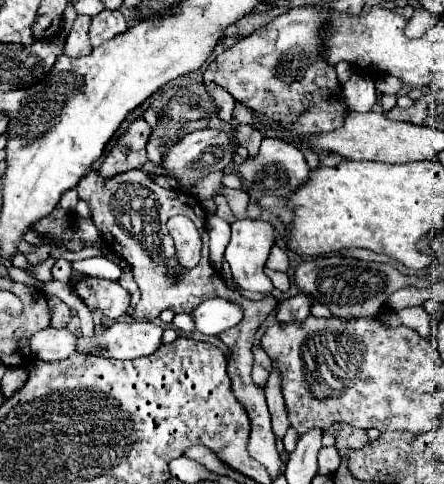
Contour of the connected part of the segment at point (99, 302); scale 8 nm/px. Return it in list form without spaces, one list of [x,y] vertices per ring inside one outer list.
[[[82,275],[72,279],[72,291],[90,311],[101,311],[110,319],[124,315],[130,303],[130,293],[118,281]]]

